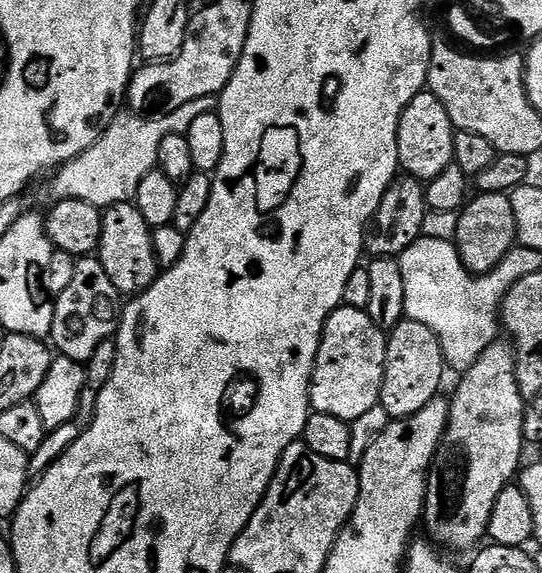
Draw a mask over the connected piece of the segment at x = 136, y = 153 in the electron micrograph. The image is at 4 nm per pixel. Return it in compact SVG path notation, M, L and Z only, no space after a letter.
M203 96L194 102L186 102L186 106L182 106L178 112L152 114L147 118L140 114L117 116L116 121L100 135L97 144L56 169L51 177L51 199L90 202L90 206L101 210L135 201L142 178L157 171L158 146L162 138L171 132L181 131L193 116L206 114L213 111L213 108L213 97Z

